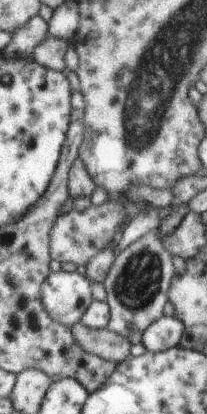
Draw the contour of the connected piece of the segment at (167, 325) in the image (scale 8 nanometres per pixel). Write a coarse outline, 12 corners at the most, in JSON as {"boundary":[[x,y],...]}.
{"boundary":[[173,317],[154,320],[143,331],[146,351],[177,347],[183,324]]}

